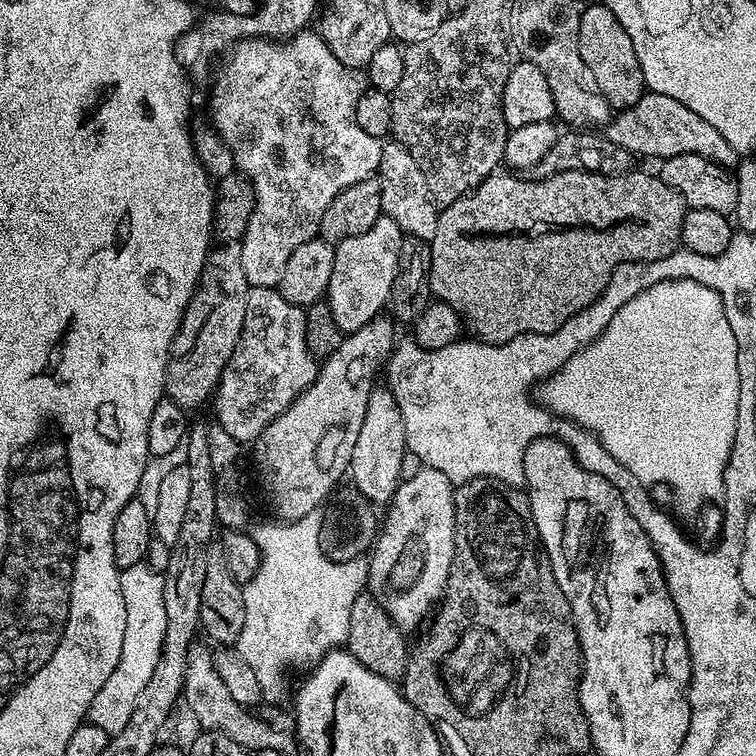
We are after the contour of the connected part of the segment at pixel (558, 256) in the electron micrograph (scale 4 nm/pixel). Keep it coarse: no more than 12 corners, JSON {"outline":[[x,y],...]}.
{"outline":[[540,228],[430,241],[431,295],[505,344],[556,328],[614,246]]}

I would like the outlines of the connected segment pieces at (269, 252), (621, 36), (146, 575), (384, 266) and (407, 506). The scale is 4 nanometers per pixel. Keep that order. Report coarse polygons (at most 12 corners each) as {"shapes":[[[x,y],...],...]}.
{"shapes":[[[319,31],[243,38],[210,124],[256,195],[276,288],[336,195],[377,175],[365,73]],[[614,10],[581,11],[578,50],[612,109],[644,96],[630,34]],[[164,573],[120,574],[126,638],[87,723],[109,738],[130,722],[166,638]],[[381,214],[335,245],[326,303],[341,333],[385,311],[406,233]],[[400,481],[366,588],[401,632],[439,605],[456,549],[453,481]]]}

